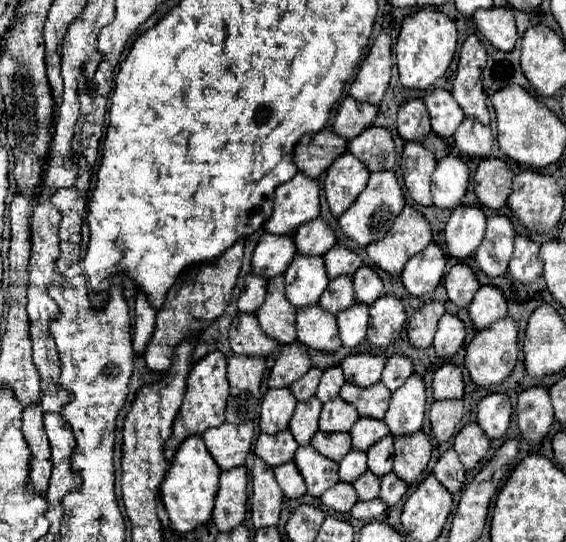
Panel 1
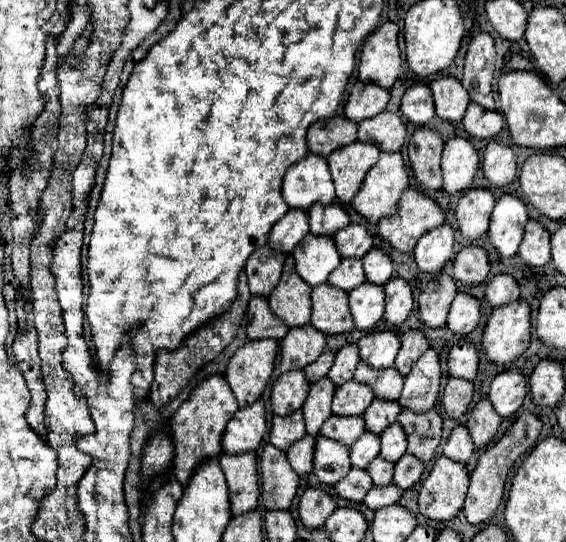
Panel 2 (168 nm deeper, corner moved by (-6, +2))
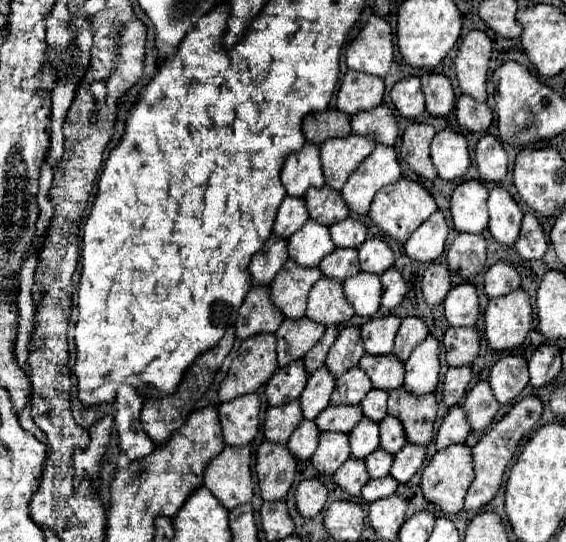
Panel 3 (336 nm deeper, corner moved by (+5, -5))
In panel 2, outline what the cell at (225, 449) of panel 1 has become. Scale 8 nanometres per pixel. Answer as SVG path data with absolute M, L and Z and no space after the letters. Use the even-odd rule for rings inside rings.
M258 399L256 403L242 407L234 413L224 431L222 449L226 453L256 451L264 433L266 433L266 409L264 401Z

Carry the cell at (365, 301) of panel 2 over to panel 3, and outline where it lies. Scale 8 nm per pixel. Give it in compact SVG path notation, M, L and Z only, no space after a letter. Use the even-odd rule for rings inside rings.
M359 272L357 276L353 276L353 280L345 280L343 294L357 316L373 318L381 302L381 280L379 276Z

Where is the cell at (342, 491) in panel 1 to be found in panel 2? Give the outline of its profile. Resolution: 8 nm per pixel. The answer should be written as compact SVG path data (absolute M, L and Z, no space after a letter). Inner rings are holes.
M352 467L350 473L334 485L336 493L348 501L362 501L370 487L372 487L372 479L368 477L368 471L356 467Z

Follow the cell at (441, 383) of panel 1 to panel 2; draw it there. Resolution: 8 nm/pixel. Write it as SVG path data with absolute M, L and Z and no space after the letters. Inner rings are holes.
M460 339L448 355L448 373L452 377L474 379L478 371L478 349L474 343Z

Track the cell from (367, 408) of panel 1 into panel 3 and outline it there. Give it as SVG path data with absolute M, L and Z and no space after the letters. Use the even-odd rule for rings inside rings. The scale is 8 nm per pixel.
M363 354L363 358L359 360L359 368L365 370L373 388L383 392L393 392L395 388L399 388L405 374L405 366L393 354L389 356Z

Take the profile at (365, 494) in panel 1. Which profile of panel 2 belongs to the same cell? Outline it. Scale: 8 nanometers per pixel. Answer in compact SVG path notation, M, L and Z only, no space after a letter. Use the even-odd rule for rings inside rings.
M374 457L366 469L374 481L374 485L390 485L392 483L392 475L394 475L394 463L392 461L384 461L384 457Z

